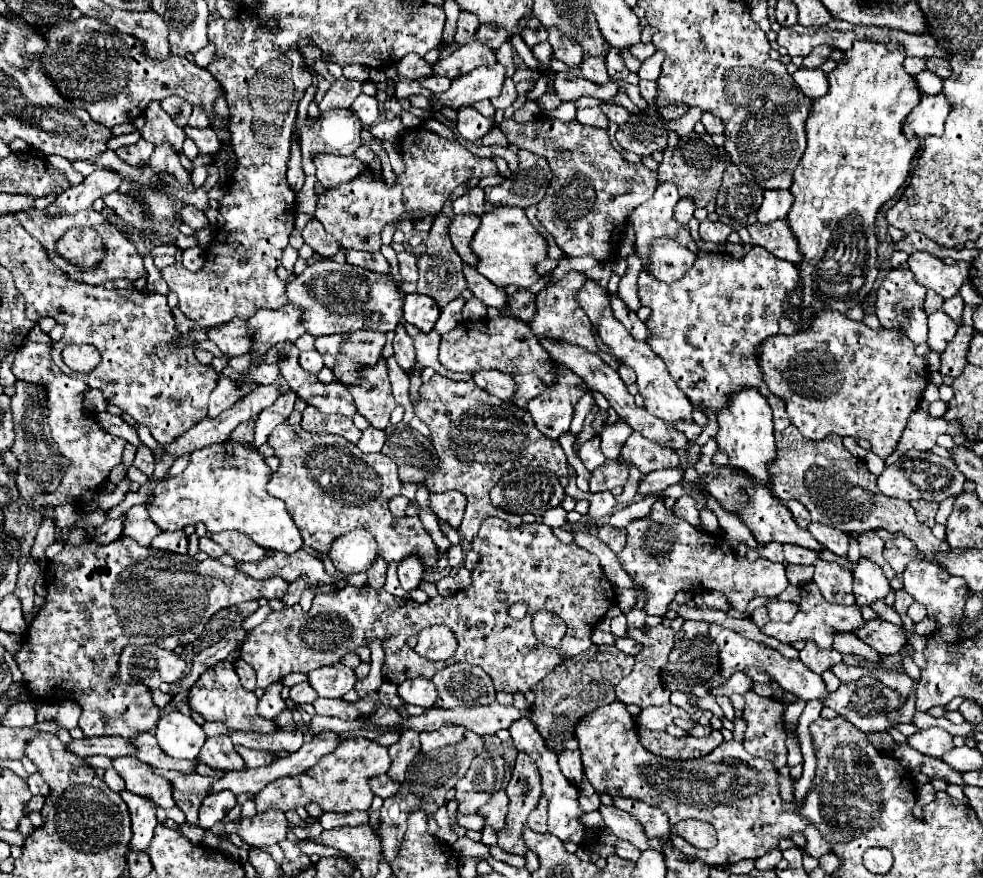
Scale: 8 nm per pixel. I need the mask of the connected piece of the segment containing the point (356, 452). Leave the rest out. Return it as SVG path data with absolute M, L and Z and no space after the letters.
M282 422L274 428L274 432L268 438L268 444L274 448L274 456L280 460L278 470L272 474L268 482L268 492L280 500L286 502L288 510L294 516L294 522L302 534L304 546L316 552L328 552L332 542L340 536L346 534L354 528L366 528L372 530L376 542L378 542L378 554L386 562L400 562L408 554L418 554L426 568L436 564L436 546L428 532L424 528L418 516L396 518L388 510L388 502L392 496L400 494L402 480L398 478L398 466L388 458L382 456L380 452L376 454L364 454L356 444L350 444L342 440L338 434L312 434L302 430L300 426L290 426L288 422Z

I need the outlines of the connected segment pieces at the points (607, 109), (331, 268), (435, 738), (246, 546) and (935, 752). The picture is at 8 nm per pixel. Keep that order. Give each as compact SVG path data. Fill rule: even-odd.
M602 102L598 108L602 110L602 114L604 114L608 120L616 122L618 126L620 126L622 122L626 122L626 120L628 120L628 116L630 116L630 112L628 112L626 108L622 108L622 106L616 106L616 104L608 104L608 102Z
M322 258L310 266L306 266L304 276L298 276L292 280L286 288L288 302L302 310L302 324L312 336L326 336L326 334L344 334L344 332L356 332L356 330L378 330L378 332L390 332L398 326L402 320L402 296L394 284L394 280L386 274L370 272L366 268L356 268L354 264L346 262L334 262L332 258Z
M444 726L444 728L434 730L434 732L420 732L422 752L432 752L436 748L460 744L464 734L466 734L466 728L462 728L462 726Z
M218 532L218 534L212 534L212 540L220 544L224 552L232 556L236 562L262 560L268 554L266 548L258 546L250 537L242 536L238 532ZM246 555L253 555L253 558L246 558Z
M932 726L928 730L920 730L912 736L908 736L908 744L918 752L928 754L928 756L936 756L936 758L942 758L950 748L954 748L952 736L944 728L938 728L938 726Z

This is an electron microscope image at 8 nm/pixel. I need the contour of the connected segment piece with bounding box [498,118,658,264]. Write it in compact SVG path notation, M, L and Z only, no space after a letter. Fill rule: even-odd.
M504 118L498 126L510 144L516 144L518 148L530 150L534 154L546 156L554 178L548 186L548 192L544 200L538 204L538 222L554 236L556 244L566 256L592 256L594 260L612 262L618 254L618 244L624 234L630 212L640 206L642 202L650 200L658 188L658 174L654 170L648 170L642 164L630 164L626 162L620 152L616 152L610 144L610 138L604 130L582 126L580 122L560 122L560 120L532 120L526 124L518 124L514 120Z

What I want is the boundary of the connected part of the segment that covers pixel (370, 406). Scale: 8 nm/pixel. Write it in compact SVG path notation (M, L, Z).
M382 358L374 368L366 368L362 372L362 384L350 384L350 394L356 402L358 412L374 426L386 428L390 420L390 412L396 408L390 378L386 368L386 358Z

